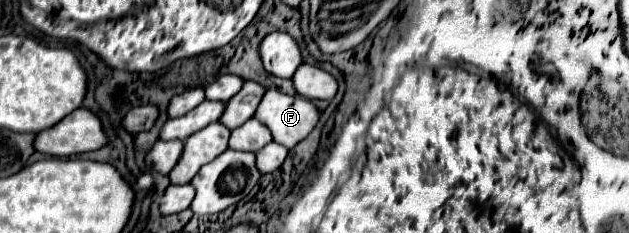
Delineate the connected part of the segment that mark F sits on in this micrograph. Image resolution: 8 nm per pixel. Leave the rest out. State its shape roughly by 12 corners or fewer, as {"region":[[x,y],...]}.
{"region":[[269,90],[255,118],[287,148],[305,140],[321,110]]}

